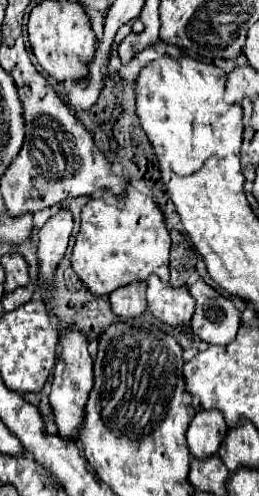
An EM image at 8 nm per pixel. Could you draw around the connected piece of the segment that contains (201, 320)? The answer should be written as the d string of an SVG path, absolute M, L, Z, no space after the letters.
M202 280L190 284L190 292L196 298L196 310L190 322L194 334L208 344L232 342L240 326L240 310L232 300Z

